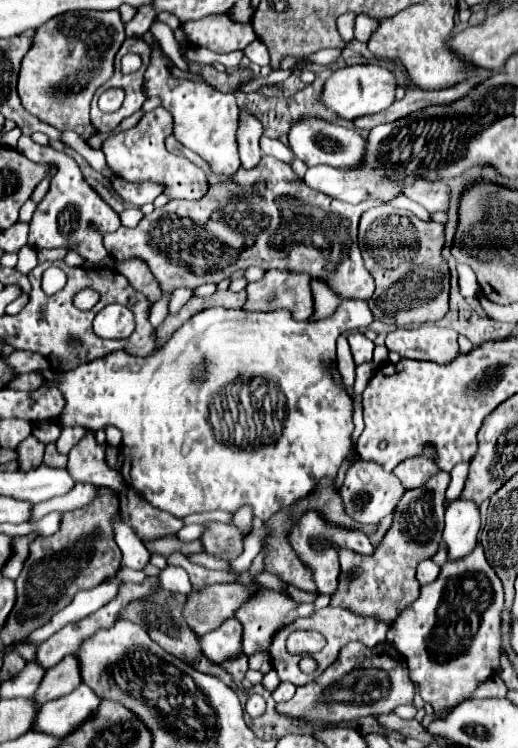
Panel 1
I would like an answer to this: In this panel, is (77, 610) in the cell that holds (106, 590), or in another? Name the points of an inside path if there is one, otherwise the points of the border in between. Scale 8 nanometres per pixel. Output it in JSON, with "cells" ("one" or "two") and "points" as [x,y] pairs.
{"cells":"one","points":[[91,605]]}

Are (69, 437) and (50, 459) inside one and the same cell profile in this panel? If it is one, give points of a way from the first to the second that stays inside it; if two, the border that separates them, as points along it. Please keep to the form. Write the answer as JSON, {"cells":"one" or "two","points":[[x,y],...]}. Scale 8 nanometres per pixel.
{"cells":"two","points":[[56,442],[58,452],[62,453],[63,455],[67,455]]}

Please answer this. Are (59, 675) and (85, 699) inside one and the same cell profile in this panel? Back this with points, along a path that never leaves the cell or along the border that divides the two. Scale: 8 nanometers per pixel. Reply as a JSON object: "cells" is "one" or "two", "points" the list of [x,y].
{"cells":"two","points":[[39,705],[62,696],[67,696],[83,683]]}

